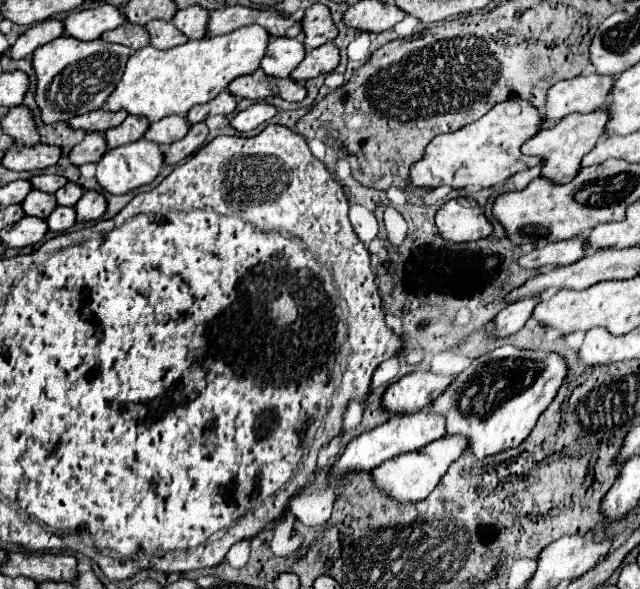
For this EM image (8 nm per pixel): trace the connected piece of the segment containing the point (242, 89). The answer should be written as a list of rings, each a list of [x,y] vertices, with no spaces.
[[[256,70],[250,76],[242,76],[242,78],[234,80],[234,84],[228,86],[228,92],[236,98],[262,100],[264,98],[264,72]]]

